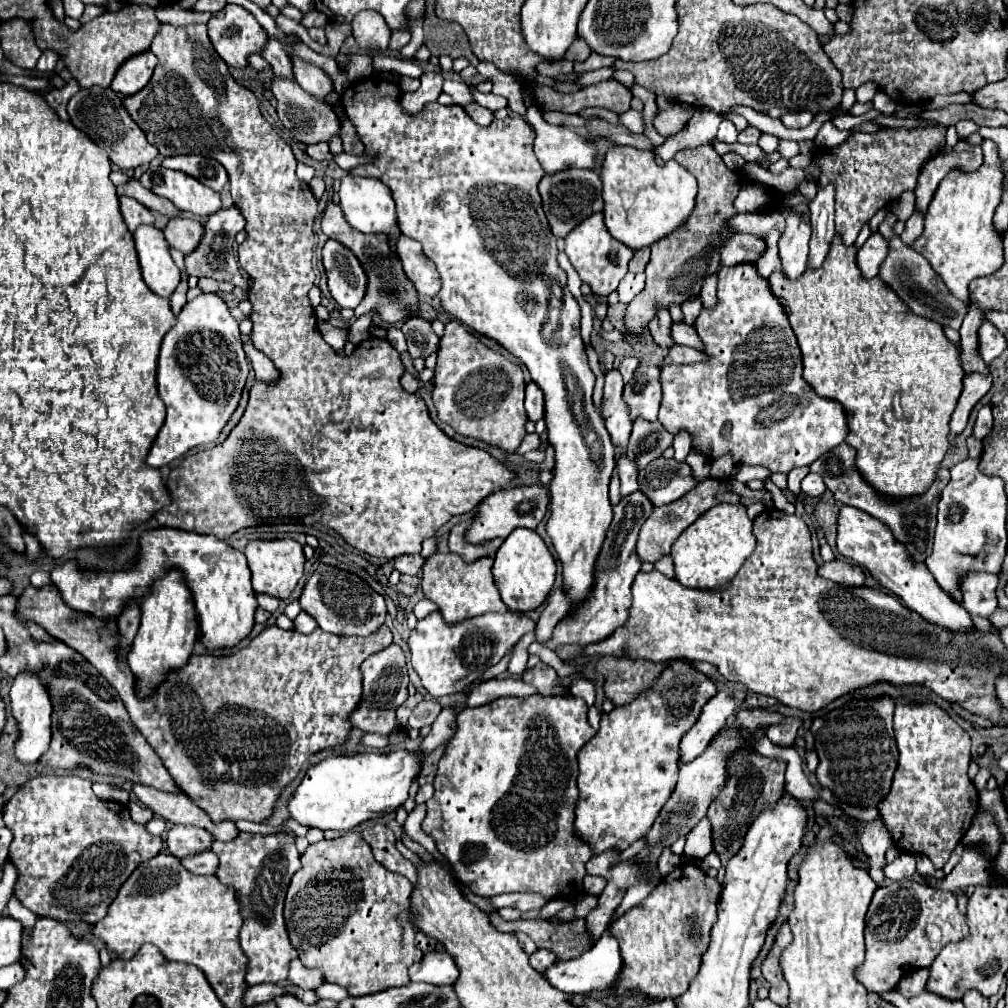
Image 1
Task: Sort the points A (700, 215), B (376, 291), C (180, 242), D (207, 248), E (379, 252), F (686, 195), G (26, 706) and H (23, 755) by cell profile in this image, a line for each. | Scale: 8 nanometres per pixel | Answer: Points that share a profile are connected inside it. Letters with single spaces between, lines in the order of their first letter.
A
B E
C
D
F
G H

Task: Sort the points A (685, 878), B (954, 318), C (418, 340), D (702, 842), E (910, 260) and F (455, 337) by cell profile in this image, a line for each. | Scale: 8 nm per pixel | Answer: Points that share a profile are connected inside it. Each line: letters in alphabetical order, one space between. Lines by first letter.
A
B E
C
D
F

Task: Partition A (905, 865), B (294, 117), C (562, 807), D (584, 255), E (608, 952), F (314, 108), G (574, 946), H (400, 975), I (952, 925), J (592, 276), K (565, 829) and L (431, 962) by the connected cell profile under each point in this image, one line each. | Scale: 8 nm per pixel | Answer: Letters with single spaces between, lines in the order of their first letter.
A
B F
C K
D J
E
G
H
I
L

